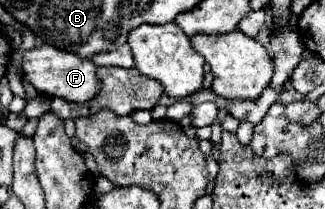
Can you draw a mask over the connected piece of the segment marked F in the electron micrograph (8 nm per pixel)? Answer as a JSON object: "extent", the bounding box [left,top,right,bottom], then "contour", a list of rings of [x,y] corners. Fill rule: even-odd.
{"extent":[22,44,100,102],"contour":[[[40,44],[26,52],[22,60],[22,70],[24,76],[32,82],[32,86],[46,96],[58,96],[68,102],[88,102],[96,98],[96,94],[100,92],[100,78],[96,78],[98,68],[94,66],[92,60],[80,58],[66,50],[52,48],[48,44]]]}

